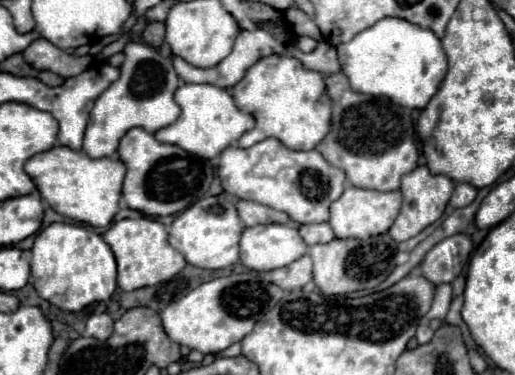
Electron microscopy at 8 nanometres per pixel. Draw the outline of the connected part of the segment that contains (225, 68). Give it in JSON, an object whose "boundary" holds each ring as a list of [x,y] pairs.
{"boundary":[[[266,24],[254,32],[248,32],[248,30],[242,30],[236,38],[236,44],[234,44],[234,50],[220,62],[216,64],[214,68],[194,68],[192,64],[186,64],[186,60],[182,60],[180,56],[172,56],[174,60],[174,70],[178,72],[178,76],[184,80],[184,82],[194,82],[194,84],[214,84],[218,88],[232,88],[234,84],[238,84],[238,80],[242,80],[242,76],[246,74],[246,70],[260,58],[264,56],[270,56],[270,54],[282,54],[284,48],[290,44],[292,36],[288,32],[288,28],[278,28],[274,24]]]}

